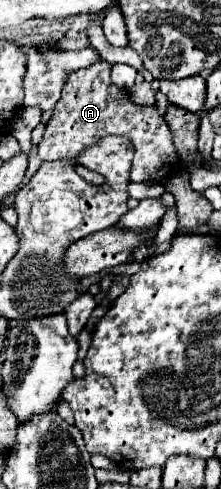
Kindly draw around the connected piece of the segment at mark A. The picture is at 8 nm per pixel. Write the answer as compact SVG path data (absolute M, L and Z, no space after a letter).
M94 63L86 69L72 71L62 87L62 97L46 123L44 137L38 143L38 155L42 161L74 161L80 151L108 135L124 135L132 141L132 183L162 183L180 169L180 163L174 161L176 153L164 117L156 107L140 107L128 97L128 91L118 89L110 81L110 63Z

